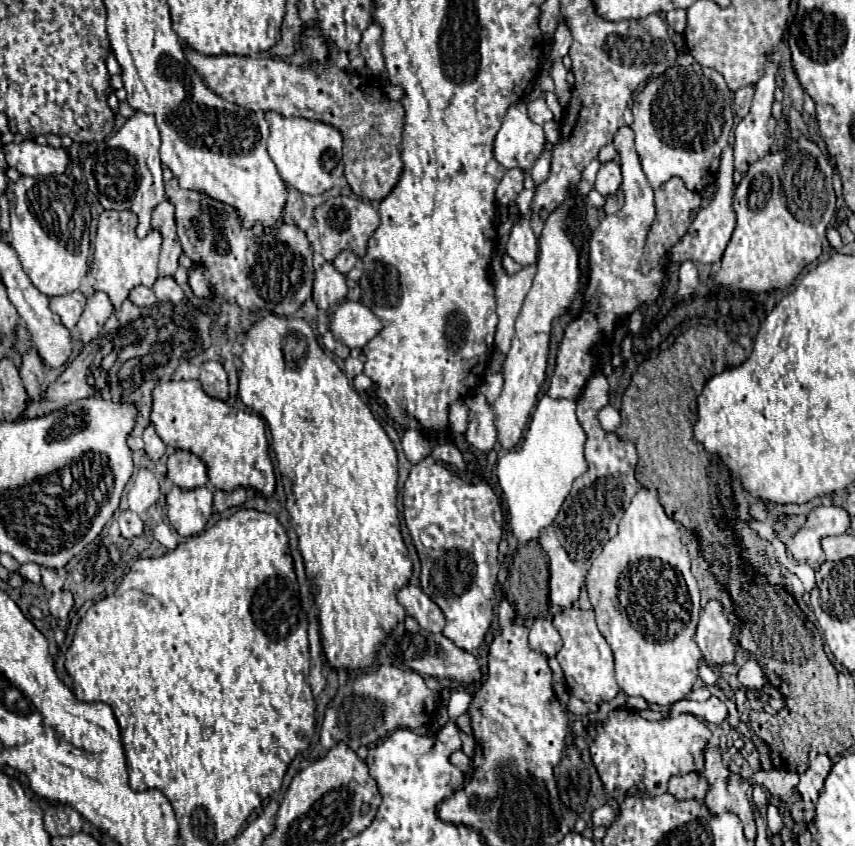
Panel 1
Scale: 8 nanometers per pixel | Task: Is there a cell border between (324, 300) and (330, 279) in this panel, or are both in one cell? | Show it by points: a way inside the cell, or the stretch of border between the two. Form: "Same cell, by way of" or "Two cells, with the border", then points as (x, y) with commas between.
Same cell, by way of (323, 299), (323, 282)

